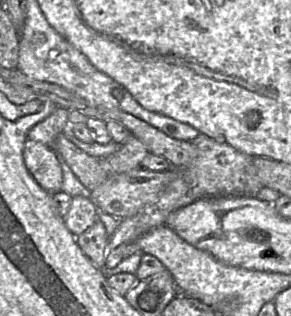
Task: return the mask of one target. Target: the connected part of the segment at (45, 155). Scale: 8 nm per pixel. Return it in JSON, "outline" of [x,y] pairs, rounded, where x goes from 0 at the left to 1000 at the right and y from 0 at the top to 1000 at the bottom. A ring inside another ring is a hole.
{"outline":[[[93,440],[79,472],[79,509],[107,557],[151,601],[172,614],[210,604],[216,547],[189,475]]]}

